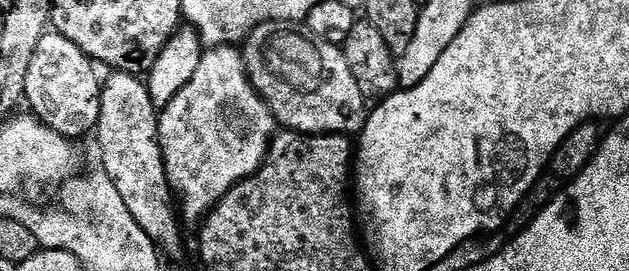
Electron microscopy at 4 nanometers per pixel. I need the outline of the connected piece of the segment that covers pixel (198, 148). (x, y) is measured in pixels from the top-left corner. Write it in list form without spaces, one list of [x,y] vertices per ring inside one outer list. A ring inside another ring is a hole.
[[[226,46],[224,48],[210,48],[204,53],[199,62],[199,66],[195,70],[195,74],[191,74],[191,82],[187,82],[187,86],[183,86],[183,90],[179,90],[179,94],[175,94],[175,98],[171,98],[171,102],[166,108],[160,109],[159,119],[157,121],[157,137],[161,143],[161,153],[163,154],[163,162],[167,170],[167,178],[169,186],[173,189],[176,199],[179,201],[180,211],[189,220],[204,221],[212,208],[217,207],[217,203],[221,201],[231,189],[239,182],[243,182],[248,176],[254,176],[261,169],[261,163],[265,160],[265,155],[269,153],[269,145],[273,143],[274,136],[279,131],[277,119],[274,118],[271,109],[265,105],[265,99],[254,88],[253,83],[249,80],[249,76],[245,73],[245,57],[236,47]]]

